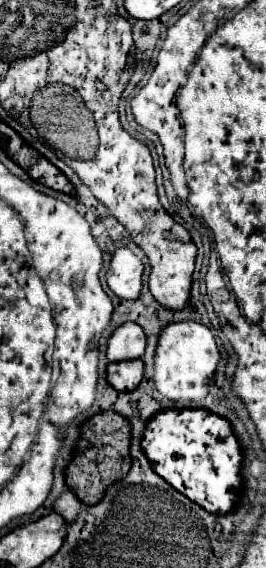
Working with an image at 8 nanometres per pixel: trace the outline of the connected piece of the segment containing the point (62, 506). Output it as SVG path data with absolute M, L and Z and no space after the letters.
M65 490L65 492L59 496L59 500L55 502L55 506L53 506L53 510L55 510L57 514L61 514L67 524L71 524L71 522L77 518L77 514L79 514L81 508L83 508L83 502L81 502L71 490Z

